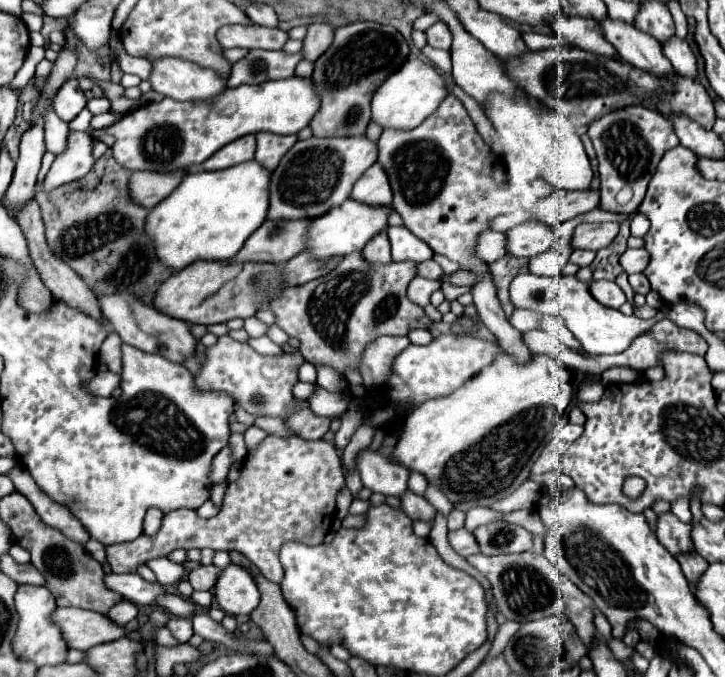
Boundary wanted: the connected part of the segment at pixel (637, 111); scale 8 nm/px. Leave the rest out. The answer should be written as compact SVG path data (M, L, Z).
M632 105L628 117L616 117L616 125L610 125L608 129L588 129L588 133L592 133L590 139L598 157L602 193L600 209L624 215L636 213L662 155L680 143L672 123L668 121L668 117L662 117L640 105Z

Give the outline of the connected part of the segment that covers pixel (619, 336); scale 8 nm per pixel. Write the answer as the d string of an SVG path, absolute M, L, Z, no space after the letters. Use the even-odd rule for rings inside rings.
M534 273L516 275L510 285L510 301L516 309L530 309L542 315L556 315L564 321L564 325L574 333L574 337L582 343L582 347L590 355L614 355L622 353L630 347L634 337L648 331L654 323L642 321L638 317L626 317L616 309L600 305L588 289L588 283L580 281L576 275L556 275L556 277L540 277Z

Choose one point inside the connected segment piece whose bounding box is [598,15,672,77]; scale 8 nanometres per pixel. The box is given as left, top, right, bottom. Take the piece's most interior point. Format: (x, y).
(641, 49)

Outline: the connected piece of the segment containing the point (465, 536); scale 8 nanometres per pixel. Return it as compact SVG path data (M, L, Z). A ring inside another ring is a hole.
M458 529L458 531L448 531L448 541L452 545L452 549L456 553L460 553L462 557L470 557L478 553L478 543L474 539L474 535L466 529Z

